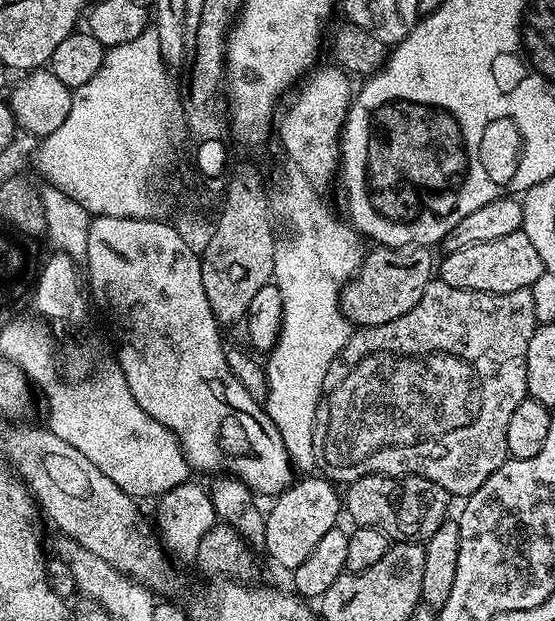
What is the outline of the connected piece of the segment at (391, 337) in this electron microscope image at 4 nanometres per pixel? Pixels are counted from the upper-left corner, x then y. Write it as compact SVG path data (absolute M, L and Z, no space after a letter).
M439 278L429 280L426 290L422 290L422 298L418 298L418 306L402 318L394 318L394 322L386 322L369 328L360 326L352 333L344 349L330 362L330 370L326 370L326 378L322 382L322 395L316 411L316 454L318 468L323 479L347 486L353 480L363 476L421 476L446 490L453 497L467 498L472 495L498 466L509 459L506 446L506 426L510 426L510 417L523 400L529 399L526 382L526 350L530 350L530 338L534 338L537 330L534 314L534 298L531 288L510 290L510 294L494 294L493 292L475 292L462 290L454 286L446 286Z

